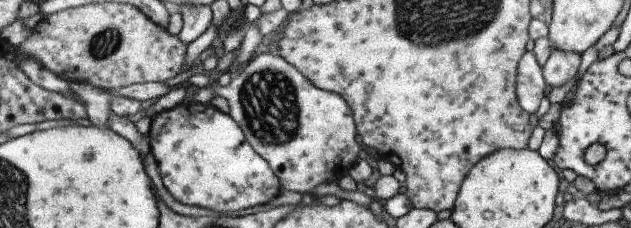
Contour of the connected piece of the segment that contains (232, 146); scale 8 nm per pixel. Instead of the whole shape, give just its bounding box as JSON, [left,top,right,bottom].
[147,102,281,212]

